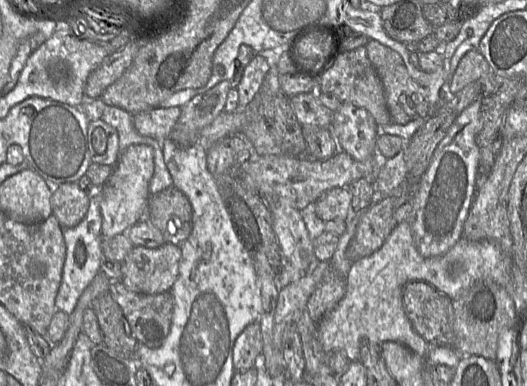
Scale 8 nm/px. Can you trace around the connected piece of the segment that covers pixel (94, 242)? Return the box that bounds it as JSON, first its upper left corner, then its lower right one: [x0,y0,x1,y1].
[55,188,104,315]

